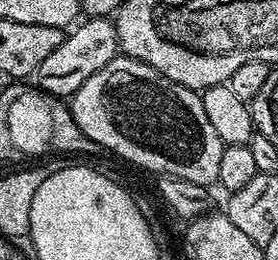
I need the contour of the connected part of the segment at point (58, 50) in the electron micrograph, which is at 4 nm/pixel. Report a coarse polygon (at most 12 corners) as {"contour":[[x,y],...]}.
{"contour":[[78,23],[39,62],[35,84],[72,97],[119,54],[117,26]]}

